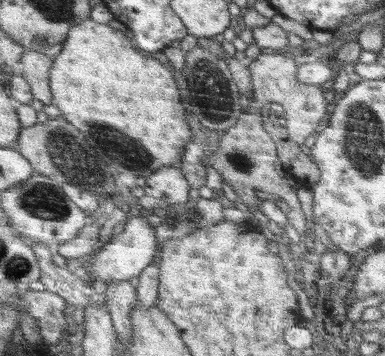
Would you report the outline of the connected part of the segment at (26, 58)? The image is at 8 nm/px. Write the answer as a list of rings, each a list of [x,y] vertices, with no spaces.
[[[25,50],[19,63],[19,72],[28,82],[33,97],[44,105],[54,102],[51,95],[50,71],[54,60],[42,52]]]

